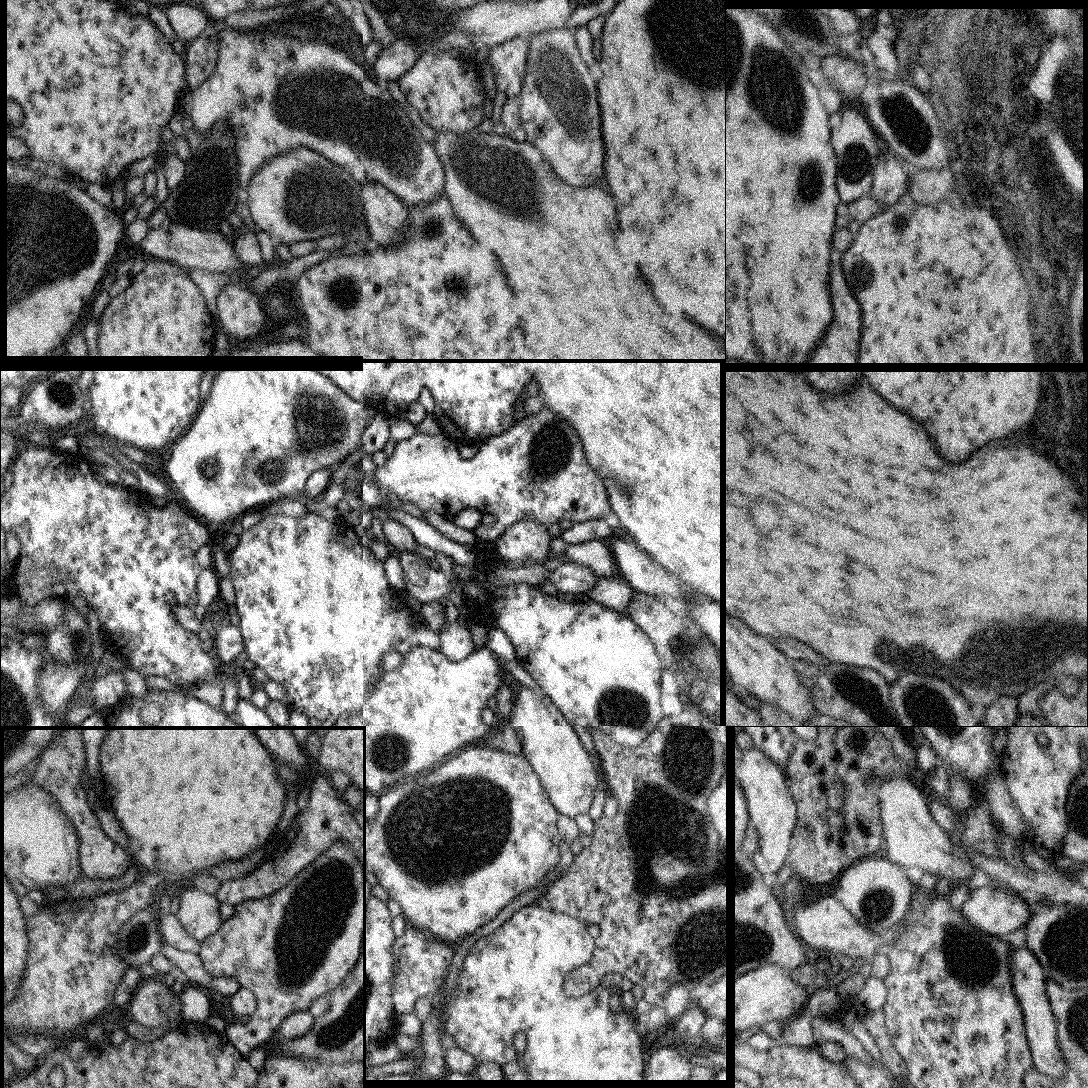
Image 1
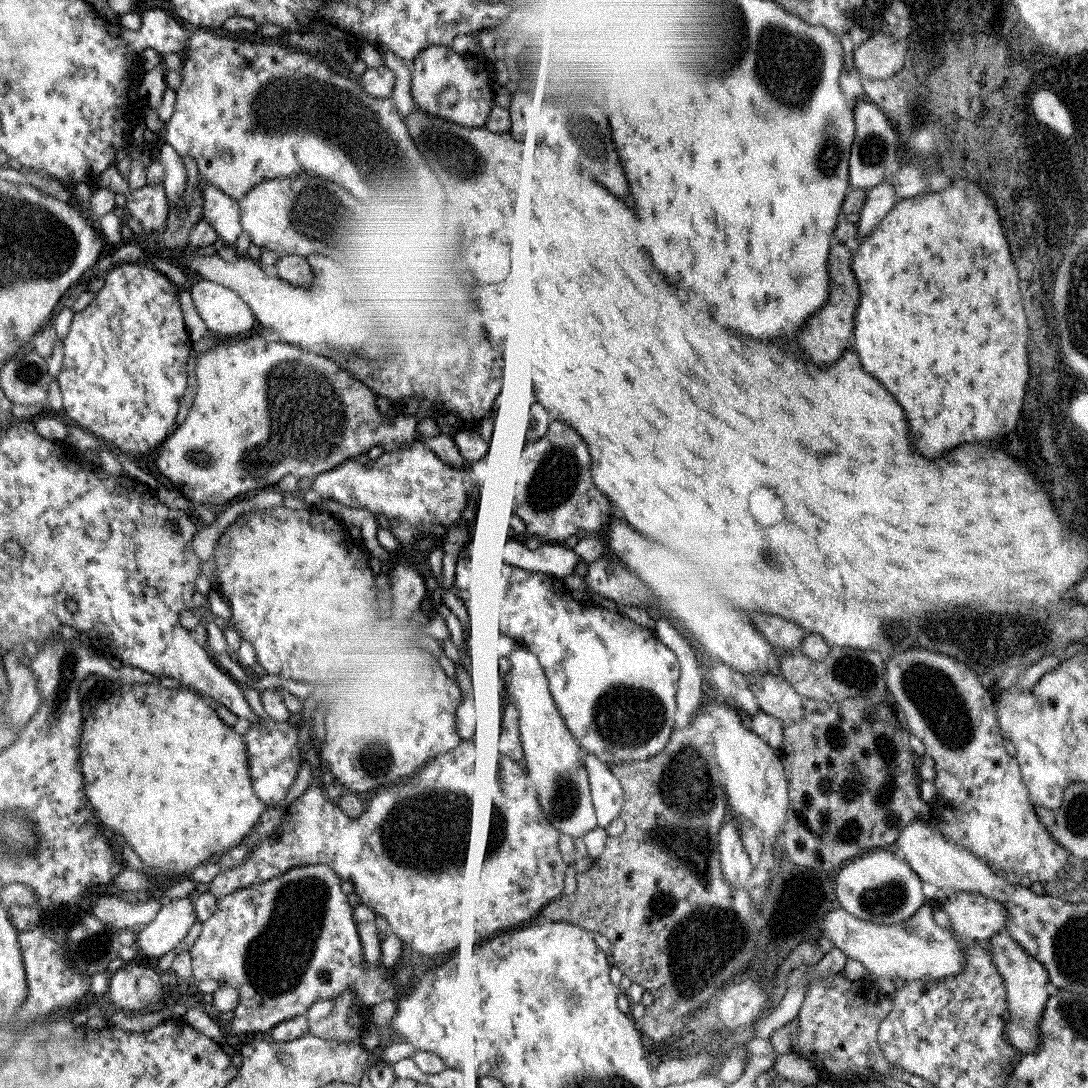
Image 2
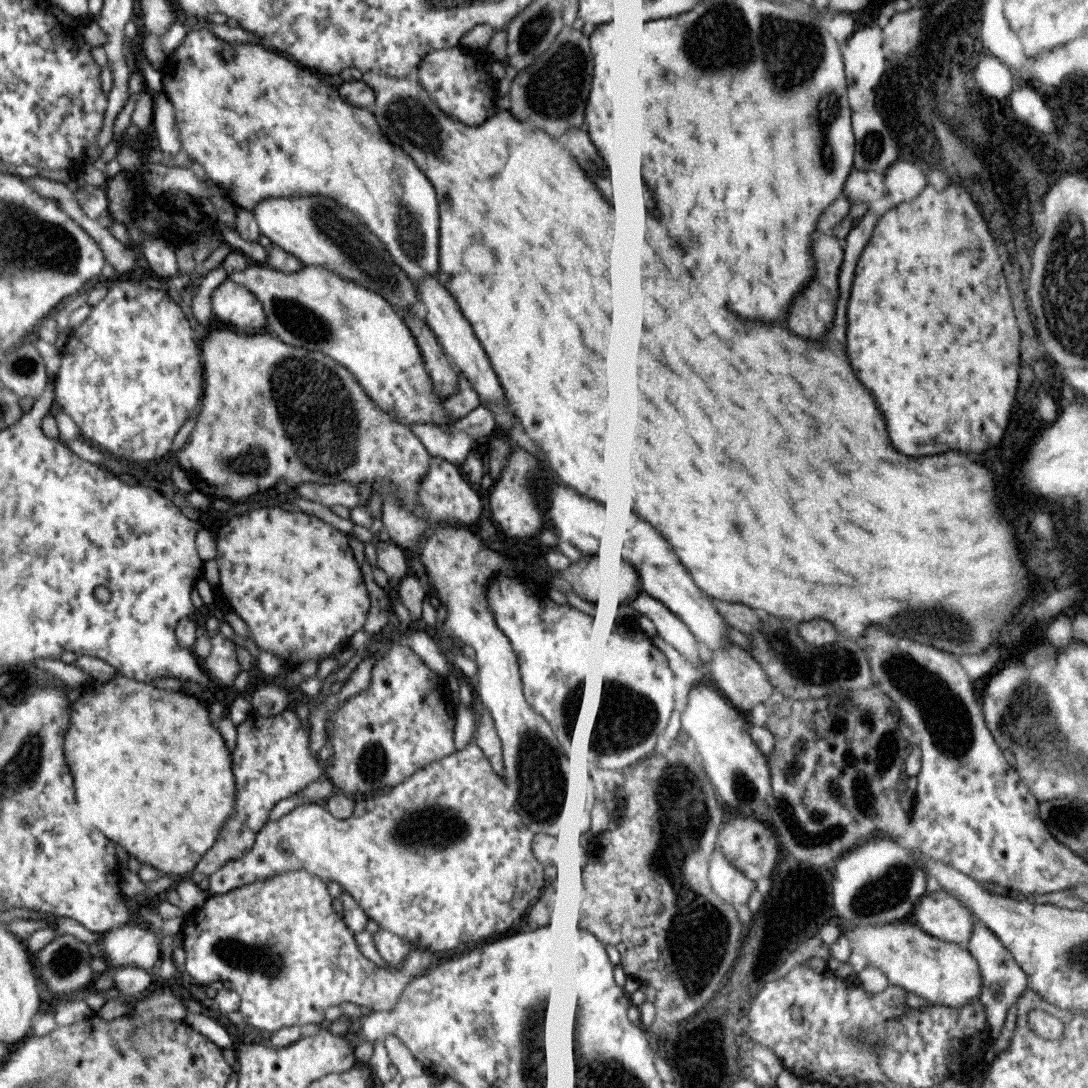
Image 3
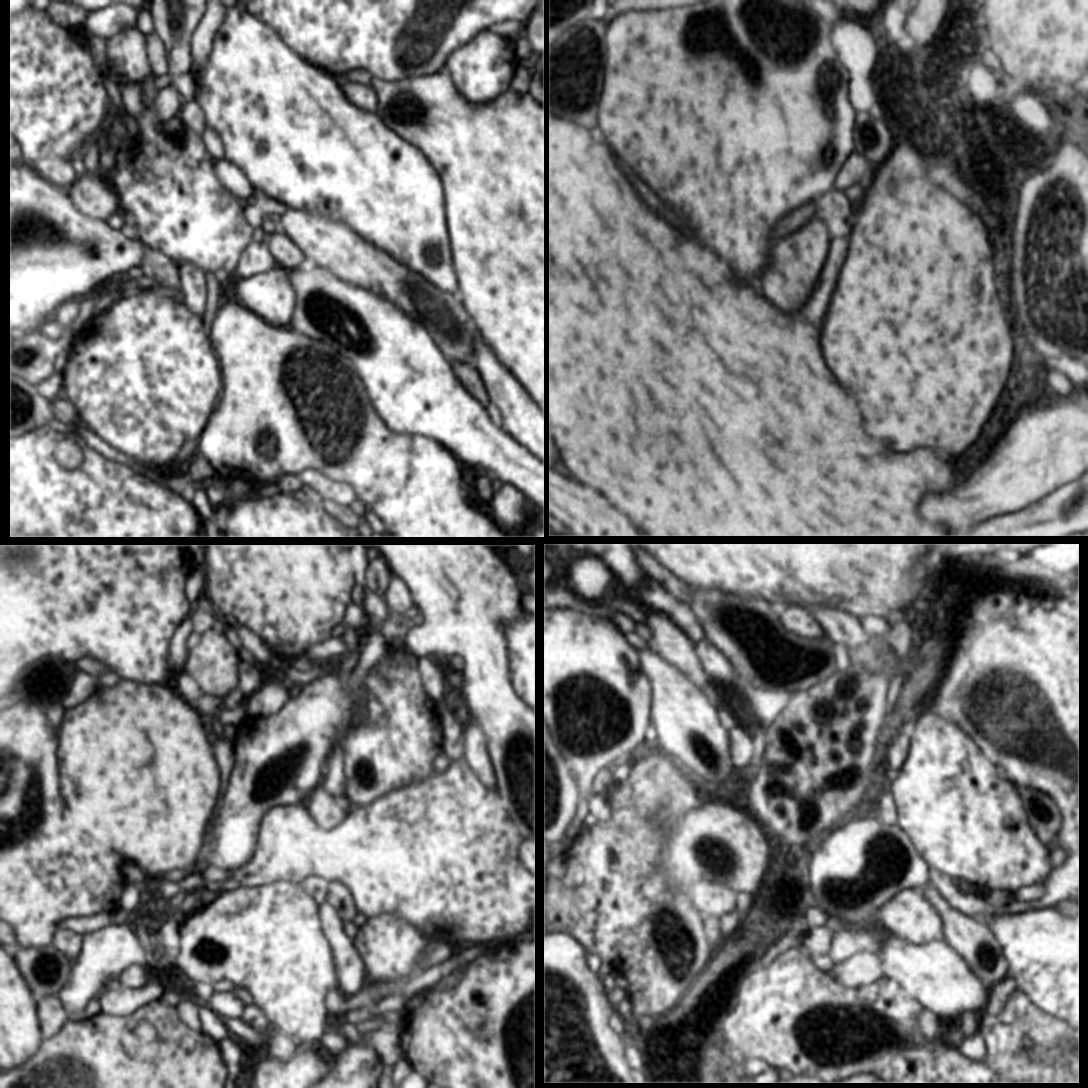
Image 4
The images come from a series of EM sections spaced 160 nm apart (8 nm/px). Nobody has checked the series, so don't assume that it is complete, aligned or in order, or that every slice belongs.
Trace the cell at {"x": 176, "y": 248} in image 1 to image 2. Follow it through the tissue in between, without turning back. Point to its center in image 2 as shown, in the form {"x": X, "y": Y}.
{"x": 331, "y": 312}

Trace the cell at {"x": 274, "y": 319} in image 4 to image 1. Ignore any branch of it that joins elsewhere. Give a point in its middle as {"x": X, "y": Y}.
{"x": 242, "y": 316}

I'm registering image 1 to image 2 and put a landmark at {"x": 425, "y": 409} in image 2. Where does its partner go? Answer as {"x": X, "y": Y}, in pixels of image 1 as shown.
{"x": 435, "y": 410}

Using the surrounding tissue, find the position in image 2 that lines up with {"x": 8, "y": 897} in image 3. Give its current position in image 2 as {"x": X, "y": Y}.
{"x": 9, "y": 897}

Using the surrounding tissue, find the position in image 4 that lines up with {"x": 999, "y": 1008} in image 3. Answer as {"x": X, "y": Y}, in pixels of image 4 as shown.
{"x": 987, "y": 1003}

